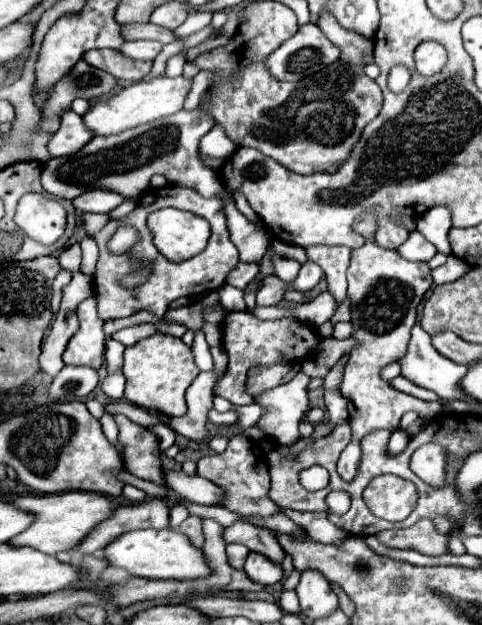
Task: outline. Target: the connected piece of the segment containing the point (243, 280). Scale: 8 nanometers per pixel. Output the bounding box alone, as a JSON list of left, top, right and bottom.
[227,261,259,289]

